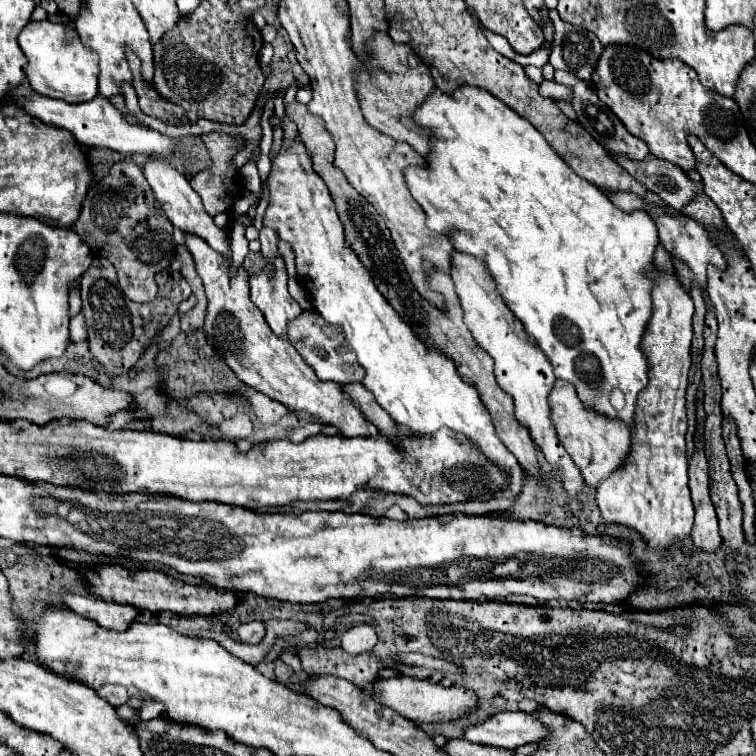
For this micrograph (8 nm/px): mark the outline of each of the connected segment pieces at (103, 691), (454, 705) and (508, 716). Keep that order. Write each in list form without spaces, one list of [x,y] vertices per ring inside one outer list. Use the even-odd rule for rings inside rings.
[[[104,685],[104,687],[98,689],[98,695],[102,699],[106,699],[112,707],[118,707],[118,705],[128,701],[128,693],[126,693],[126,689],[122,685]]]
[[[404,675],[390,677],[390,679],[378,679],[370,687],[370,695],[378,703],[398,711],[404,719],[414,721],[414,723],[450,721],[450,719],[456,719],[456,717],[460,717],[460,715],[464,715],[476,707],[476,695],[468,689],[454,687],[454,685],[444,687],[444,685],[432,683],[428,679],[412,679],[412,677],[404,677]]]
[[[502,711],[488,717],[484,723],[470,725],[464,731],[464,739],[470,743],[516,749],[526,743],[536,743],[546,737],[548,731],[538,719],[524,711]]]

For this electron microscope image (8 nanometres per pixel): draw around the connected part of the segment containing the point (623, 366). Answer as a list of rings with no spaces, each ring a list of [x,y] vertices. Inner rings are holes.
[[[460,87],[452,95],[446,95],[440,89],[436,89],[416,109],[414,121],[418,125],[428,127],[434,135],[428,165],[426,167],[410,165],[404,171],[404,177],[406,177],[406,183],[408,183],[408,189],[410,189],[412,197],[426,211],[426,217],[428,217],[426,225],[436,233],[448,233],[452,237],[452,245],[454,245],[456,251],[474,255],[474,257],[478,257],[486,263],[486,267],[490,269],[490,275],[496,283],[496,291],[500,293],[500,297],[504,299],[508,309],[516,315],[516,319],[522,321],[526,333],[544,351],[544,355],[548,357],[548,361],[554,367],[556,379],[564,379],[564,381],[572,383],[576,387],[578,399],[584,403],[584,407],[590,407],[590,411],[600,413],[608,419],[618,419],[618,421],[626,423],[630,433],[634,433],[634,409],[636,409],[638,391],[642,391],[648,385],[648,359],[642,353],[640,343],[642,343],[642,333],[644,333],[644,329],[650,321],[650,315],[652,315],[650,311],[652,311],[654,279],[650,277],[650,273],[654,271],[654,253],[656,253],[658,243],[660,243],[656,225],[652,223],[648,213],[646,211],[624,213],[622,209],[618,209],[596,185],[592,185],[584,177],[576,175],[576,171],[572,171],[568,167],[568,163],[564,163],[564,159],[560,159],[560,155],[556,155],[552,151],[552,147],[548,147],[548,141],[528,123],[528,119],[516,115],[516,111],[508,109],[504,103],[500,103],[500,99],[496,99],[494,95],[488,95],[488,91],[480,91],[478,87]],[[612,389],[620,389],[624,393],[626,405],[624,405],[622,411],[616,411],[610,403]]]

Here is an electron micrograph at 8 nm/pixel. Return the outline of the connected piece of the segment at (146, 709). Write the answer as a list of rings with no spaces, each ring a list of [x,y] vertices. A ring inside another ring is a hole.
[[[146,701],[140,709],[136,709],[138,721],[148,721],[158,715],[162,715],[162,703],[156,703],[156,701]]]

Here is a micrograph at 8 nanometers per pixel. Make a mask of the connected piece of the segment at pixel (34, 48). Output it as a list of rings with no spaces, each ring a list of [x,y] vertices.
[[[30,21],[20,37],[18,43],[28,59],[26,79],[30,87],[46,97],[62,99],[66,103],[84,103],[98,95],[98,63],[96,55],[80,43],[76,29],[68,25],[58,25],[52,21]]]

